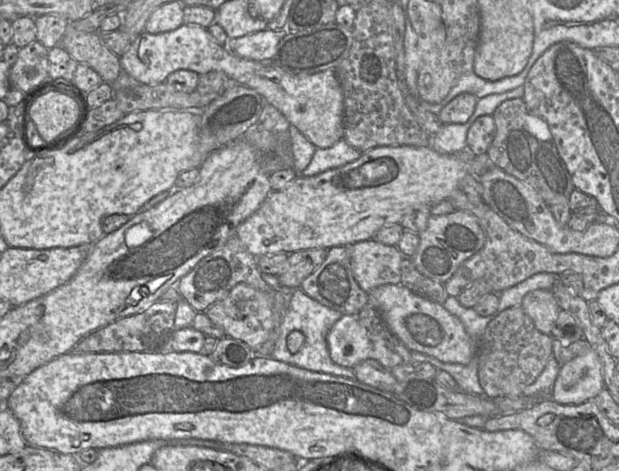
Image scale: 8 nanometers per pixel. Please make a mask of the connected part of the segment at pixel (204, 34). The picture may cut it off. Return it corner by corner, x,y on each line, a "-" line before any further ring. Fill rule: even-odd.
186,24
158,34
140,33
120,56
120,63
123,71
148,85
165,82
171,73
180,69
192,70
199,75
210,71
222,72
237,84
261,94
316,148
330,148
344,140
344,95
335,70
311,75
289,74
267,62
238,57
218,44
207,28

